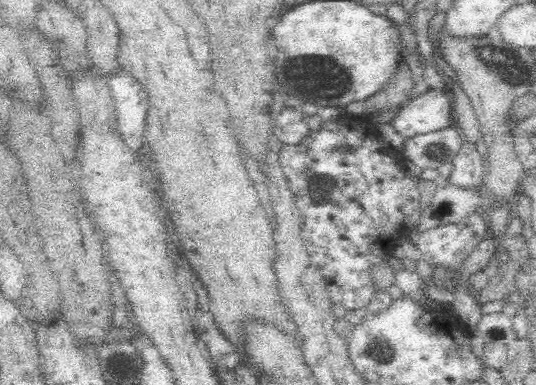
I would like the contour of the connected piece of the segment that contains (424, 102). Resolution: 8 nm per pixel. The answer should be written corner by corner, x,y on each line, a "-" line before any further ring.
448,87
442,90
429,89
425,94
405,104
391,124
405,137
439,131
450,126
454,108

